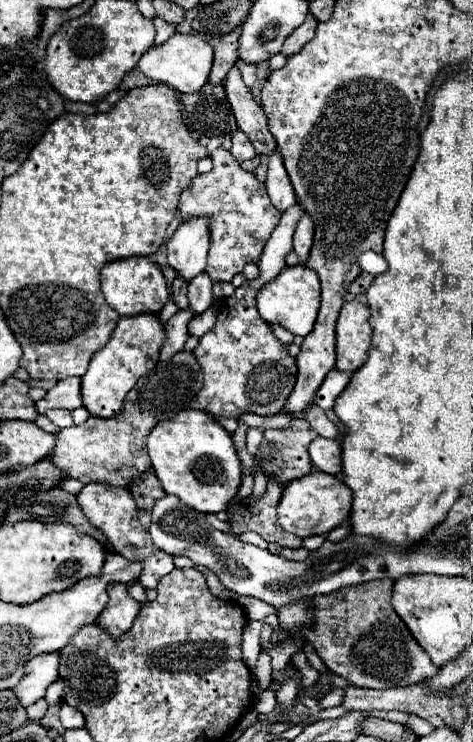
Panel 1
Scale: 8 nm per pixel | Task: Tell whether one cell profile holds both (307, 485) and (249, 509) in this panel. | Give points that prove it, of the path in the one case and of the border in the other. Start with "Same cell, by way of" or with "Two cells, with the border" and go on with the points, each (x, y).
Two cells, with the border (285, 485), (277, 507), (278, 524), (282, 526), (283, 531), (303, 539)

